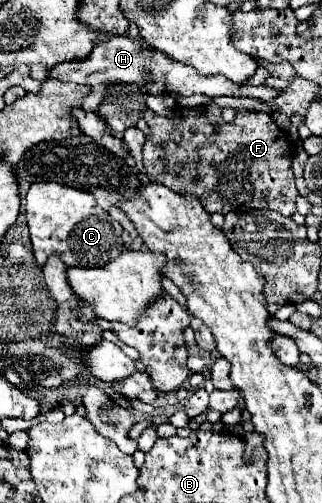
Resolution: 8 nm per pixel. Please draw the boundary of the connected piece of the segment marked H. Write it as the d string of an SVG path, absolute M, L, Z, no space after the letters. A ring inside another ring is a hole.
M127 35L111 37L109 41L103 43L103 49L99 49L99 45L95 45L91 55L85 61L59 63L59 65L51 67L51 71L47 71L47 73L51 79L91 87L91 95L87 95L87 99L83 99L83 111L95 111L97 105L103 101L107 87L115 81L131 83L137 87L147 87L147 83L141 81L147 73L151 73L153 79L163 79L167 85L167 93L179 93L179 95L197 95L199 93L199 95L207 95L207 97L253 97L253 99L261 99L261 101L269 101L275 95L281 95L279 89L271 89L267 85L261 85L261 87L241 85L239 87L237 83L231 83L223 75L209 75L209 77L199 75L195 69L191 69L183 63L175 63L173 59L165 57L163 53L159 53L155 49L143 49L143 43L139 39L129 39Z

